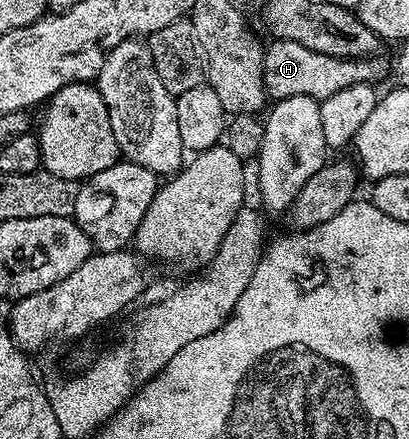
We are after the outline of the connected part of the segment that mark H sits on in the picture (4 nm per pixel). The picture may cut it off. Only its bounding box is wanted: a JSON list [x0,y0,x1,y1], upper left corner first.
[262,40,374,99]

